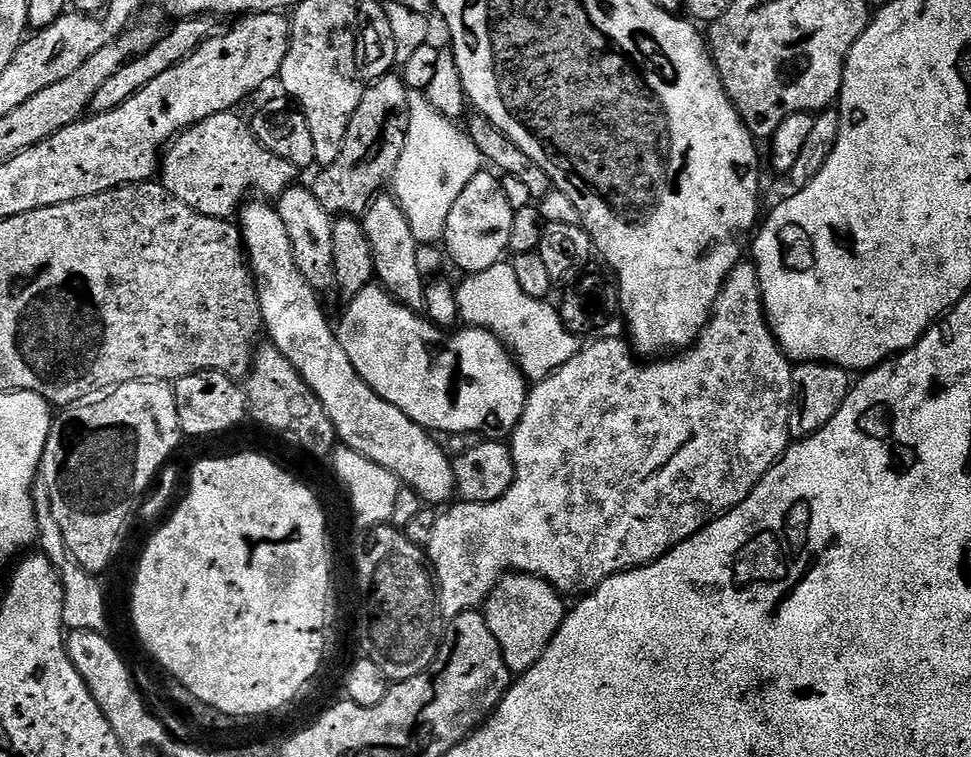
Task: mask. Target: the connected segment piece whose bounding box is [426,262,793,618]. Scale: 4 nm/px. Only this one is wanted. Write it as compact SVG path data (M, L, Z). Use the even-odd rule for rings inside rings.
M739 263L725 278L708 327L691 348L679 354L645 362L634 355L633 349L624 340L593 340L593 344L585 343L576 356L570 358L570 362L566 362L557 372L552 372L546 379L535 381L531 385L528 401L522 410L522 418L516 423L516 429L510 437L516 475L510 490L494 502L456 502L444 510L449 512L441 511L437 515L434 534L430 534L426 551L438 585L440 611L445 617L451 618L463 612L479 609L498 581L511 572L541 576L543 580L553 584L561 594L587 594L593 592L599 584L606 582L606 578L610 578L616 572L629 572L632 568L651 564L653 560L667 554L674 545L681 544L686 538L706 527L709 520L716 520L724 512L741 504L787 450L790 443L793 365L774 338L772 327L768 325L768 317L764 314L760 275L755 263Z

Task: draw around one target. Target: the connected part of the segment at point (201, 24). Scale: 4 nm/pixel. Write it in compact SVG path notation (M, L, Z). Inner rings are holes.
M193 16L191 18L180 18L175 21L176 24L172 29L165 31L152 49L146 54L136 56L127 64L122 65L118 70L118 74L114 74L114 78L109 78L98 90L98 94L94 94L92 99L91 111L109 112L118 106L122 106L122 102L126 102L134 94L138 94L138 90L142 90L150 82L154 82L154 78L158 78L158 74L166 74L166 70L170 70L174 66L178 66L183 60L190 55L191 52L201 42L213 35L213 21L202 16Z

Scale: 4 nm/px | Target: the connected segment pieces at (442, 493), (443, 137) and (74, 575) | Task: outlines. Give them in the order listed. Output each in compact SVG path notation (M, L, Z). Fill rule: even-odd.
M260 198L249 199L238 213L238 227L256 277L263 331L266 336L268 332L267 339L298 370L310 390L314 390L334 426L337 441L394 474L403 487L413 488L425 505L447 505L457 495L453 457L444 451L435 435L402 414L398 406L386 402L354 370L354 362L350 362L338 342L333 321L332 324L328 321L320 305L321 297L302 278L302 270L294 262L290 234L286 234L286 226L282 226L275 207Z
M409 91L408 101L410 126L406 146L402 150L402 158L398 158L396 174L390 184L393 189L396 187L396 201L410 222L414 238L421 245L434 244L443 241L450 206L458 202L458 194L466 190L470 178L481 172L482 157L467 131L457 121L448 120L441 112L434 110L424 92Z
M40 482L33 487L32 499L36 502L36 521L38 522L38 548L60 576L64 591L65 629L73 632L101 632L106 626L106 604L104 602L104 588L99 584L97 577L86 571L81 564L70 554L66 546L66 538L62 538L62 530L58 522L54 522L54 514L50 506L50 498L44 483Z

